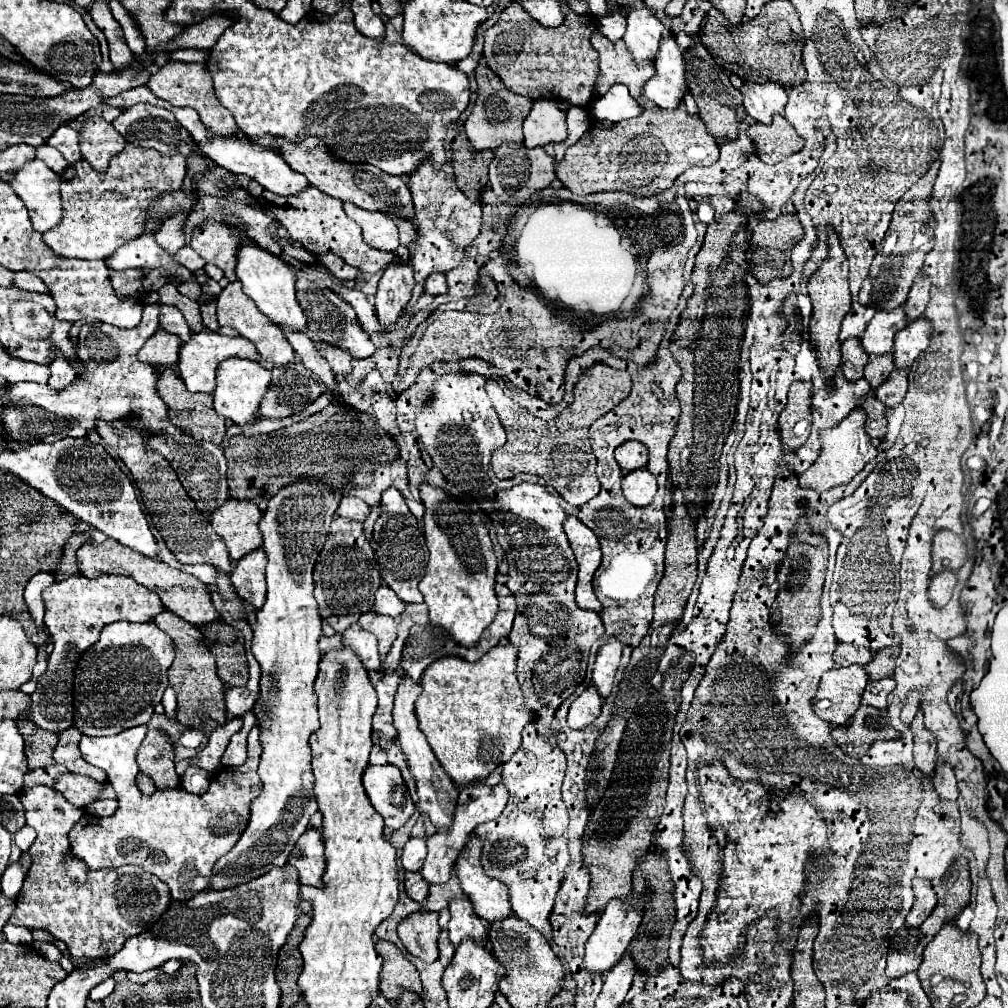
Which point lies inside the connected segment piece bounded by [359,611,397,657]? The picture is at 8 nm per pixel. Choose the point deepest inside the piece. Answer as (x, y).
(384, 628)

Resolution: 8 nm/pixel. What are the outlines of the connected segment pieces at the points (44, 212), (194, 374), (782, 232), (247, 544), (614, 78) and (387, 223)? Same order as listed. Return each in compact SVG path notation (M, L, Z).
M33 159L17 173L1 178L13 187L13 191L25 203L33 231L43 233L55 227L61 219L61 195L59 175L51 171L43 161Z
M193 333L189 343L181 345L179 351L179 375L185 381L189 391L203 391L203 393L213 393L215 389L215 375L217 375L217 367L221 361L225 361L227 357L243 357L243 359L251 359L251 361L259 361L259 353L255 349L255 345L251 341L247 341L245 337L225 337L225 335L213 335L213 333Z
M781 213L773 221L759 221L757 227L751 231L749 249L745 251L745 257L749 261L749 271L759 283L767 283L777 277L789 277L791 275L791 261L789 261L789 247L803 237L803 227L799 219L791 213Z
M233 497L215 509L215 515L211 515L211 527L223 537L231 559L237 561L263 543L259 533L261 517L263 513L253 501L235 501Z
M599 31L591 37L593 47L599 51L599 77L595 83L595 97L603 95L611 85L623 83L629 87L629 93L633 97L639 97L641 87L649 77L653 77L655 67L651 63L645 63L643 67L637 67L631 59L631 53L623 45L623 41L617 41L615 45L601 35Z
M345 203L343 209L347 217L355 219L355 223L363 229L363 237L371 247L377 247L381 251L395 251L399 247L397 225L393 219L385 219L383 213L371 213L351 203Z

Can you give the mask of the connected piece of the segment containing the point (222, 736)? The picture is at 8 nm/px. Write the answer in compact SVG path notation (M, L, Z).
M237 717L237 719L229 721L227 725L221 725L221 727L213 729L211 735L209 735L207 745L205 745L195 757L183 759L183 761L176 765L176 771L179 773L179 776L183 775L189 765L195 765L195 767L200 767L201 769L205 769L205 771L215 771L215 769L219 769L219 767L221 767L219 759L221 759L227 743L229 743L229 739L231 739L231 735L237 733L241 727L243 727L243 721Z

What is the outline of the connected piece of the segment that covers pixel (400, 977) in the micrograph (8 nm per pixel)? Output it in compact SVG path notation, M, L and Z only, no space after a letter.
M377 941L377 953L383 959L379 983L381 995L385 995L389 1001L395 1001L405 989L415 991L419 995L423 993L417 969L403 957L403 953L393 943Z

